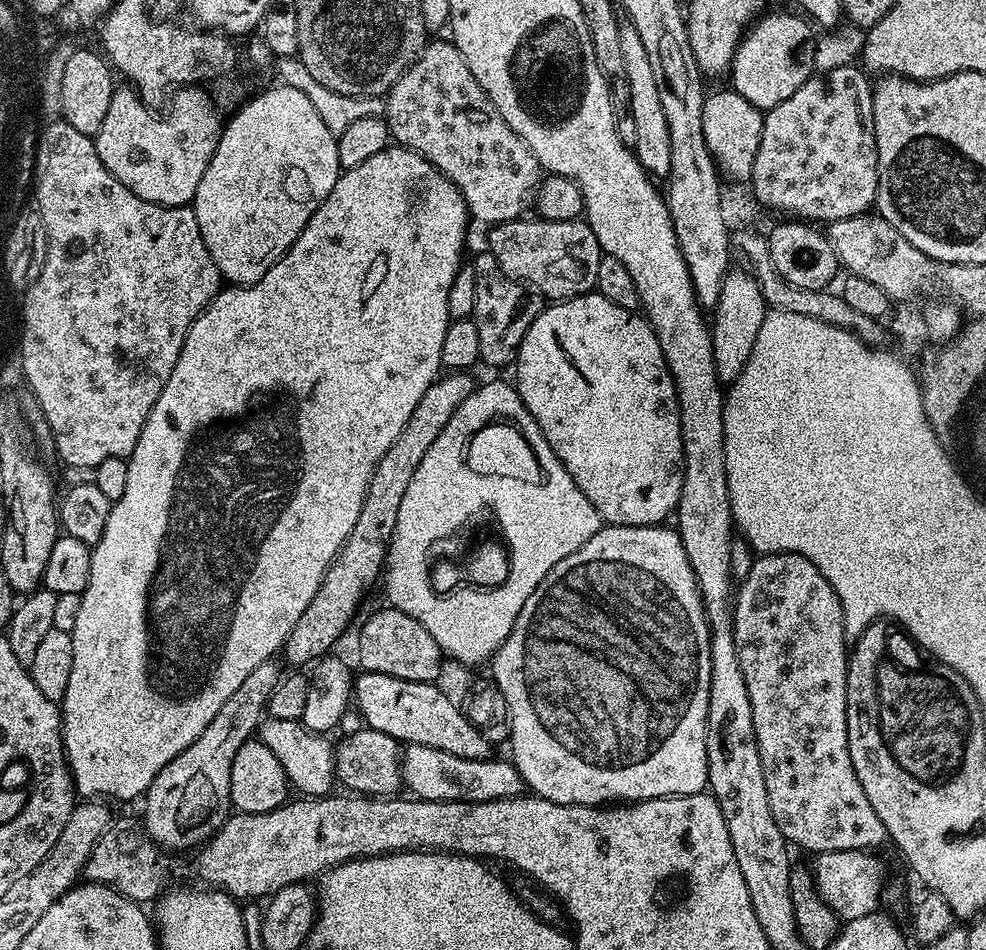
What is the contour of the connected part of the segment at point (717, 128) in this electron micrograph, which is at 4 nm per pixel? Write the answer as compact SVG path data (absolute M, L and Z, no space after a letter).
M734 90L705 95L702 106L702 134L710 140L709 148L716 150L712 158L719 171L732 180L751 181L754 158L758 158L758 144L762 142L764 112L755 108L742 94Z

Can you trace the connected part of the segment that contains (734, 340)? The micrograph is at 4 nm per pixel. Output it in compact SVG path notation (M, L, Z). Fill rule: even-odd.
M729 270L722 282L722 294L711 317L712 349L714 350L714 366L718 370L721 382L736 380L750 362L750 350L754 350L754 338L758 338L758 329L762 327L766 305L760 284L751 271L736 272Z

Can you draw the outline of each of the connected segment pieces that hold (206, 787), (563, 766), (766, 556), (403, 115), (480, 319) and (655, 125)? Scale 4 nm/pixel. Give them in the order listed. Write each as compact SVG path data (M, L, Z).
M275 659L267 660L258 670L250 673L250 680L242 682L222 710L214 714L214 722L202 730L202 734L174 762L162 766L158 778L144 793L142 823L148 837L161 849L189 848L195 850L209 840L230 815L230 766L238 746L253 739L262 723L270 694L278 686L282 669Z
M600 526L600 527L597 527L597 530L596 530L596 532L595 532L595 534L594 534L594 538L590 538L590 542L586 542L586 543L584 543L584 544L581 544L581 546L580 546L580 548L579 548L579 549L578 549L578 550L574 550L574 551L573 551L573 552L571 552L571 553L570 553L570 554L569 554L569 556L567 556L567 557L566 557L566 558L562 558L562 562L558 562L558 566L554 566L554 570L550 570L550 574L546 574L546 578L542 578L542 582L538 582L538 590L534 590L534 594L530 594L530 598L529 598L529 599L528 599L528 607L527 607L527 609L526 609L526 615L525 615L525 616L524 616L524 617L523 617L523 618L522 618L522 619L521 619L521 620L519 620L519 621L518 621L518 622L514 622L514 630L513 630L513 631L512 631L512 632L509 632L509 633L508 633L508 637L507 637L507 638L506 638L506 642L505 642L505 643L504 643L504 644L503 644L503 645L502 645L502 646L501 646L501 647L500 647L500 648L499 648L499 649L498 649L498 650L497 650L497 651L496 651L496 655L495 655L495 656L493 656L493 657L492 657L492 659L491 659L491 661L490 661L490 669L491 669L491 668L492 668L492 676L491 676L491 679L492 679L492 680L493 680L493 681L494 681L494 682L495 682L495 683L496 683L496 685L497 685L497 686L498 686L498 687L499 687L499 688L500 688L500 689L501 689L501 690L502 690L502 694L503 694L503 695L504 695L504 701L505 701L505 702L506 702L506 706L507 706L507 707L508 707L508 718L509 718L509 721L510 721L510 745L511 745L511 744L512 744L512 753L510 753L510 759L511 759L511 761L512 761L512 763L513 763L513 764L515 764L515 765L516 765L516 769L518 769L518 770L519 770L519 771L520 771L520 778L521 778L521 780L523 780L523 781L524 781L524 783L525 783L525 785L527 785L527 787L528 787L528 788L529 788L529 789L531 789L531 791L532 791L532 792L533 792L533 793L535 793L535 795L537 795L537 796L539 796L539 797L540 797L540 799L541 799L541 800L549 800L549 801L550 801L550 802L554 802L554 803L555 803L555 804L587 804L587 805L589 805L589 806L608 806L608 805L611 805L611 804L612 804L612 803L613 803L613 802L639 802L639 801L642 801L642 800L658 800L658 799L660 799L660 797L661 797L661 796L693 796L693 795L694 795L694 794L695 794L695 793L696 793L696 792L704 792L704 791L705 791L705 789L707 789L707 788L708 788L708 759L707 759L707 758L706 758L706 726L707 726L707 725L708 725L708 703L709 703L709 702L710 702L710 656L711 656L711 648L710 648L710 638L709 638L709 637L708 637L708 633L709 633L709 630L708 630L708 617L707 617L707 616L705 616L705 615L704 615L704 602L703 602L703 600L701 600L701 599L700 599L700 590L699 590L699 588L698 588L698 586L697 586L697 585L696 585L696 579L695 579L695 578L694 578L694 570L693 570L693 569L692 569L692 567L691 567L691 566L690 566L690 558L686 558L686 550L685 550L685 549L684 549L684 547L683 547L683 546L682 546L682 542L681 542L681 541L680 541L680 533L679 533L679 531L677 531L677 529L676 529L676 528L675 528L675 527L672 527L672 526L653 526L653 527L651 527L651 528L621 528L621 527L619 527L619 526Z
M766 552L757 555L748 573L739 581L738 591L734 596L732 633L738 650L738 662L742 662L742 678L746 678L746 690L750 693L750 710L754 710L754 734L758 742L758 754L762 758L762 774L766 778L770 814L774 814L774 822L778 822L778 830L782 830L789 845L796 847L797 844L809 854L834 850L876 850L880 843L888 840L888 831L882 826L882 818L874 814L874 806L870 806L870 798L866 798L866 790L862 790L862 782L858 782L858 774L854 774L854 766L850 762L846 726L846 674L850 648L844 634L843 613L838 594L834 586L826 582L822 570L818 570L814 562L793 552Z
M447 39L425 44L420 57L405 70L402 78L386 97L388 130L391 139L399 147L422 154L462 195L473 221L481 220L484 226L495 226L507 220L519 220L530 208L530 201L542 179L538 158L526 146L526 142L498 114L494 102L478 86L478 78L470 74L466 58Z
M481 252L481 256L474 261L478 290L470 319L474 326L478 326L480 360L492 368L504 368L507 364L509 367L520 352L522 338L526 338L526 330L530 330L534 318L538 318L540 311L546 307L546 300L528 285L502 274L502 270L496 267L492 252Z
M627 22L620 25L622 38L622 66L626 66L626 82L630 86L630 102L626 110L634 118L634 142L630 145L638 162L653 178L667 178L670 174L670 126L666 114L662 111L662 101L658 99L658 82L654 82L654 69L650 66L650 57L638 30Z

